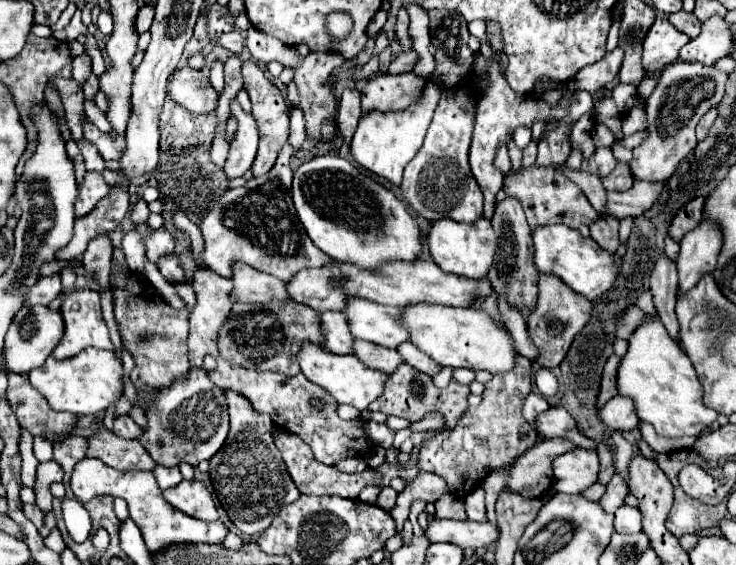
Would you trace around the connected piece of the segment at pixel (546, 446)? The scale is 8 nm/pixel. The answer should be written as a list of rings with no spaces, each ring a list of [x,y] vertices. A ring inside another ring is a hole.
[[[565,438],[537,442],[533,448],[521,454],[513,464],[509,472],[507,488],[517,490],[527,498],[543,496],[553,484],[553,468],[551,468],[553,458],[571,452],[573,448],[577,446]]]

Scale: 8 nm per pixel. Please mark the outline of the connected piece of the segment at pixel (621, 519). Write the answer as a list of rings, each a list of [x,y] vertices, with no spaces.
[[[623,504],[617,512],[615,512],[615,530],[617,532],[639,532],[641,530],[641,512],[637,508],[631,508],[627,504]]]

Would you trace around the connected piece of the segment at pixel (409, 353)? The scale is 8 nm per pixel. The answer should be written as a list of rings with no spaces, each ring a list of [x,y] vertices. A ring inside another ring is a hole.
[[[405,342],[405,346],[399,346],[397,348],[399,354],[405,358],[407,364],[411,364],[413,368],[417,368],[419,372],[423,374],[429,374],[429,376],[435,376],[437,372],[441,372],[441,364],[437,364],[433,358],[429,358],[425,352],[421,352],[417,346],[413,346],[411,342]]]

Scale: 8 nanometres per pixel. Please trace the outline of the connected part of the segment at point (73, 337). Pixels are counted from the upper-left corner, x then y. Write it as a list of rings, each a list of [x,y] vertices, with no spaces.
[[[69,268],[62,270],[61,276],[65,291],[63,294],[63,306],[61,306],[61,314],[65,318],[65,338],[53,350],[53,356],[57,360],[73,358],[75,354],[79,354],[81,350],[85,350],[89,346],[101,348],[101,350],[115,350],[115,346],[111,344],[111,338],[109,338],[107,324],[105,324],[103,314],[101,314],[101,298],[99,298],[99,294],[93,292],[93,290],[75,290],[76,275]]]

